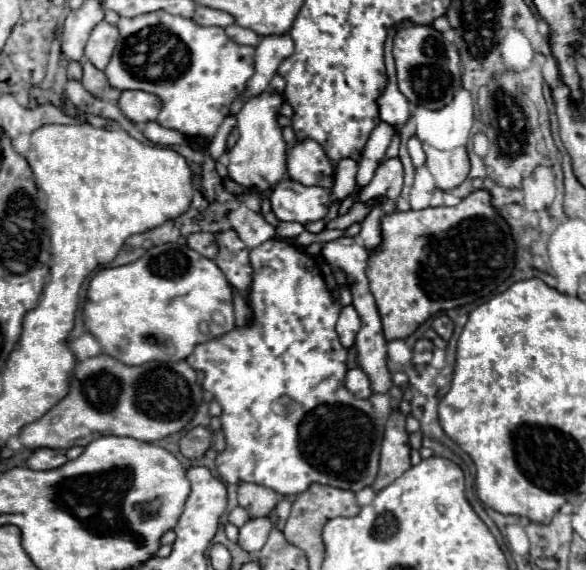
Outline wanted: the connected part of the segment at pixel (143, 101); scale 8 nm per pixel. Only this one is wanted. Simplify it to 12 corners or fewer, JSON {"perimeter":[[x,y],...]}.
{"perimeter":[[143,90],[121,92],[119,108],[133,122],[157,120],[161,100]]}

